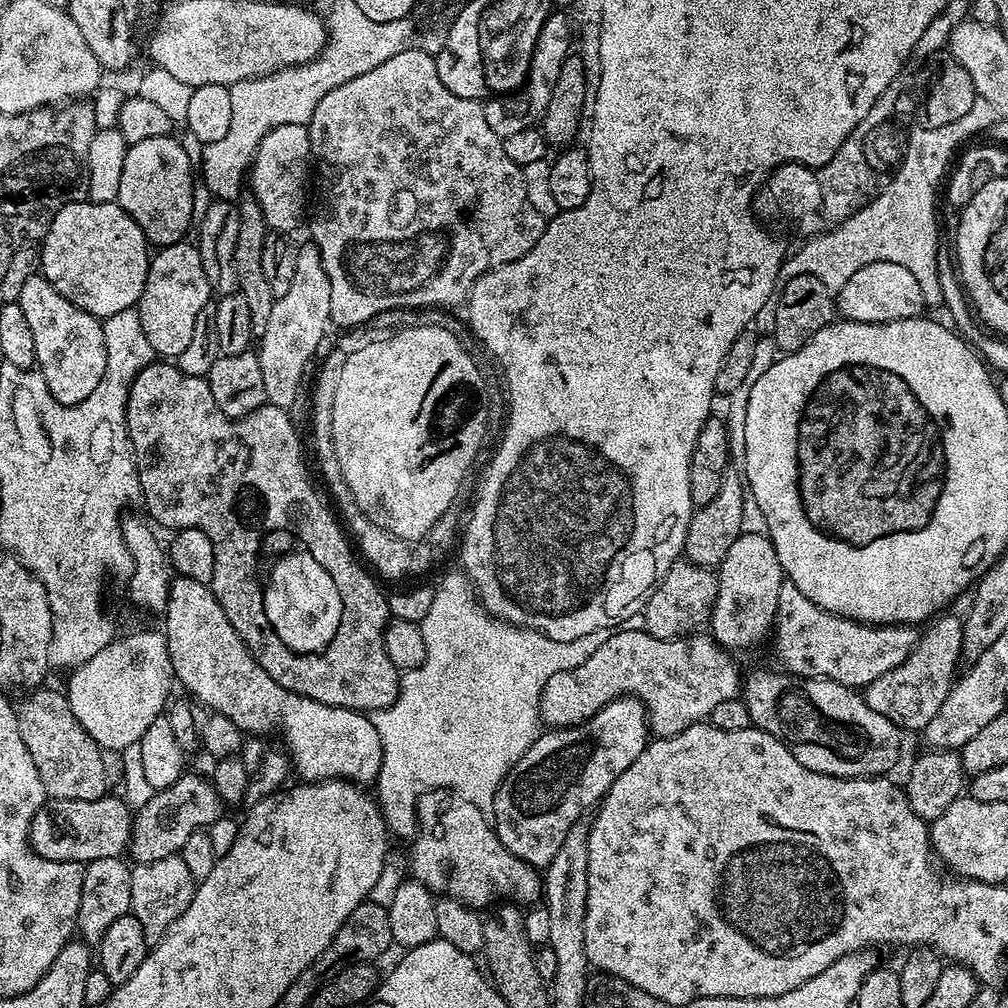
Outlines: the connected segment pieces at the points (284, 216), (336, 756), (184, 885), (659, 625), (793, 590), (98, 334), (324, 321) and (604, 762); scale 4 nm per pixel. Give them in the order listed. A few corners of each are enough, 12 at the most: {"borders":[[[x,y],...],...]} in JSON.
{"borders":[[[271,128],[250,165],[272,232],[295,233],[310,196],[310,134]],[[176,576],[173,677],[241,732],[277,728],[304,782],[375,781],[363,712],[286,690],[209,585]],[[177,854],[136,864],[130,915],[149,946],[190,906],[198,881]],[[675,560],[648,594],[643,631],[677,640],[709,623],[717,573]],[[785,582],[779,667],[863,690],[916,648],[910,624],[862,624]],[[42,274],[18,303],[59,404],[106,374],[104,326]],[[301,243],[258,338],[267,403],[285,410],[330,328],[330,278]],[[634,696],[541,731],[490,813],[537,870],[650,742]]]}

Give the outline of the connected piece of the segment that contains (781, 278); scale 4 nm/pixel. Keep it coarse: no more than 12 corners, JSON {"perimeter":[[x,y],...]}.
{"perimeter":[[996,108],[920,126],[879,194],[806,241],[777,285],[814,274],[835,294],[854,270],[898,262],[925,305],[938,282],[936,187]]}

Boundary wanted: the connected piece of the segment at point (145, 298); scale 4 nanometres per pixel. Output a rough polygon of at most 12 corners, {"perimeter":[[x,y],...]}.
{"perimeter":[[195,243],[148,262],[135,310],[160,358],[193,337],[213,299]]}

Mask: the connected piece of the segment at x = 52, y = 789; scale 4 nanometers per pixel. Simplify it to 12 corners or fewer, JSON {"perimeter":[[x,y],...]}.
{"perimeter":[[32,688],[18,734],[54,800],[109,791],[104,752],[67,695]]}

